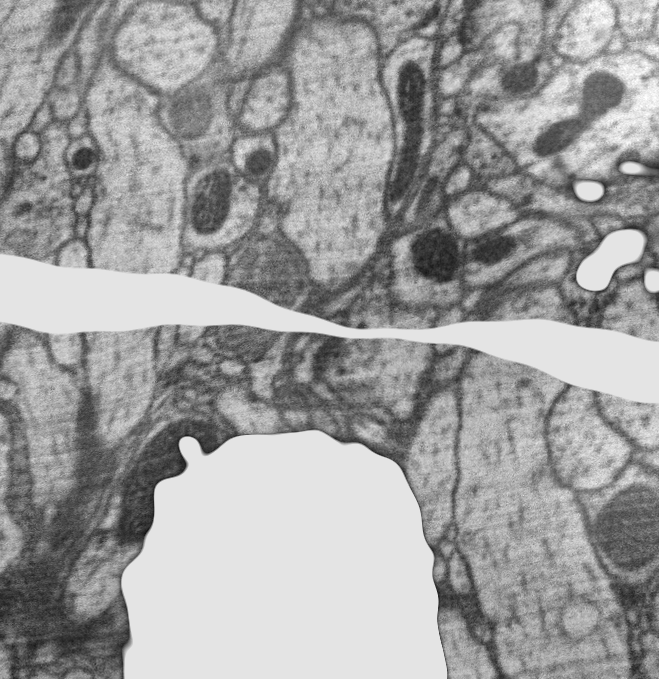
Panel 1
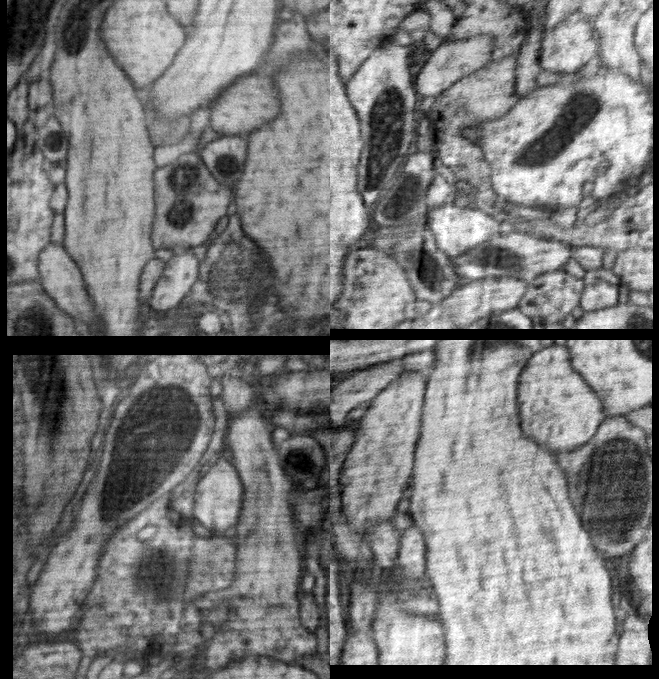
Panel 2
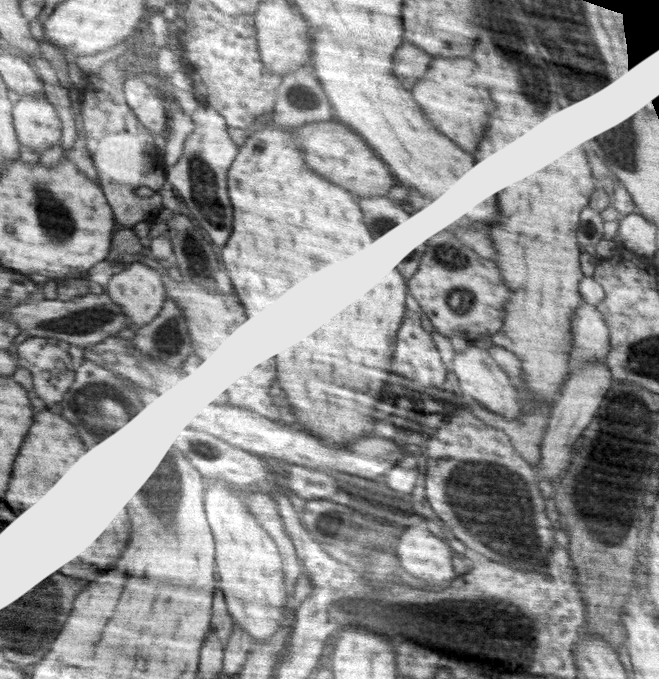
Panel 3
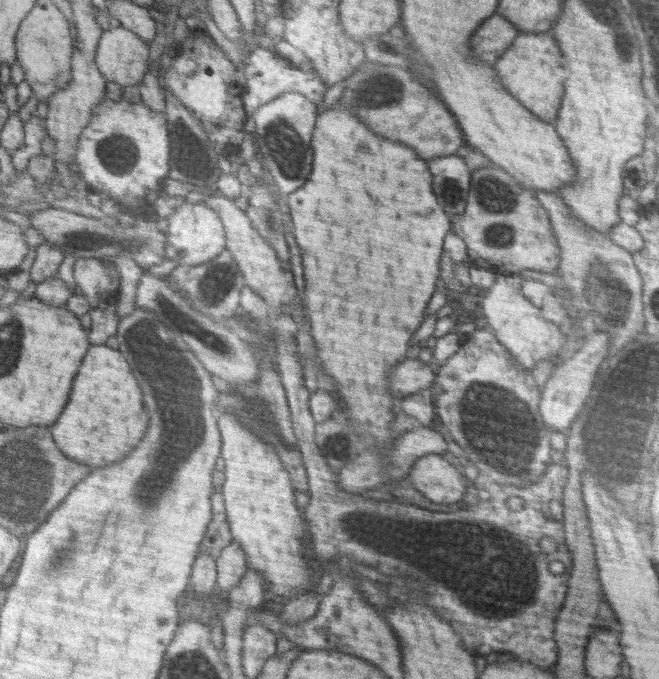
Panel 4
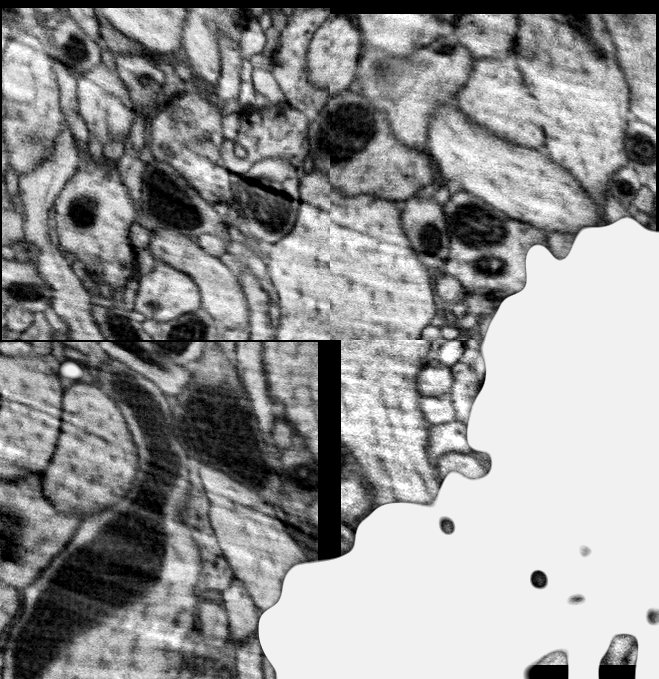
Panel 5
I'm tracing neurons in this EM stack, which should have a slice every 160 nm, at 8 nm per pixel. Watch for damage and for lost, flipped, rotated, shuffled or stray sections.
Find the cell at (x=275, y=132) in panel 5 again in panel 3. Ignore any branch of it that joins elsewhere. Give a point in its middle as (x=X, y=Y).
(x=180, y=125)

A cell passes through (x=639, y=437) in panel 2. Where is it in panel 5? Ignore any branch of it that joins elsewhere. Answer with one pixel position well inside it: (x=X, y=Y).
(x=15, y=531)

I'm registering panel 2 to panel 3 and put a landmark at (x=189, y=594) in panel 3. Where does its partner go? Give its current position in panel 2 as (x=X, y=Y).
(x=440, y=501)

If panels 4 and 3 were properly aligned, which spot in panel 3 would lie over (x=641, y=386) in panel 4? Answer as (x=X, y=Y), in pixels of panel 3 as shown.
(x=627, y=443)

